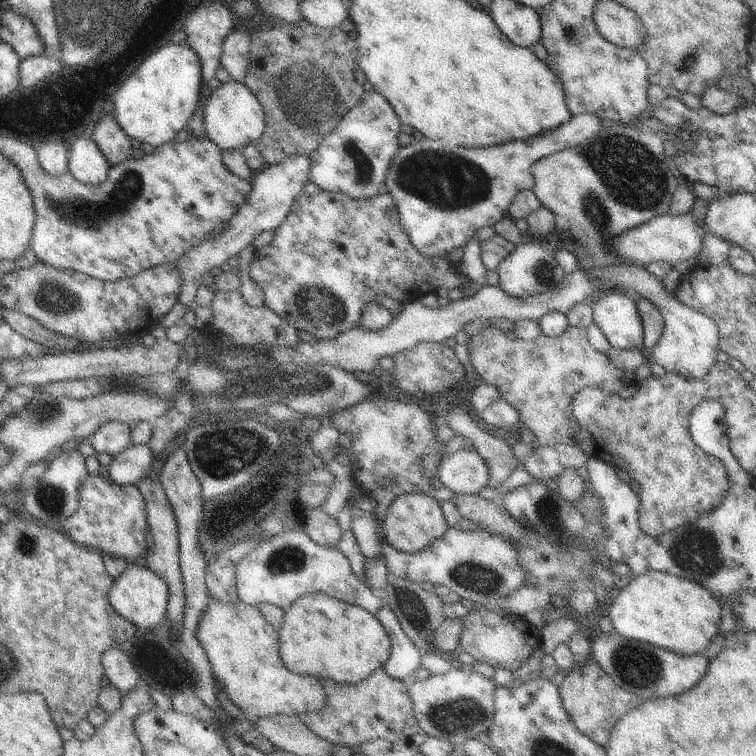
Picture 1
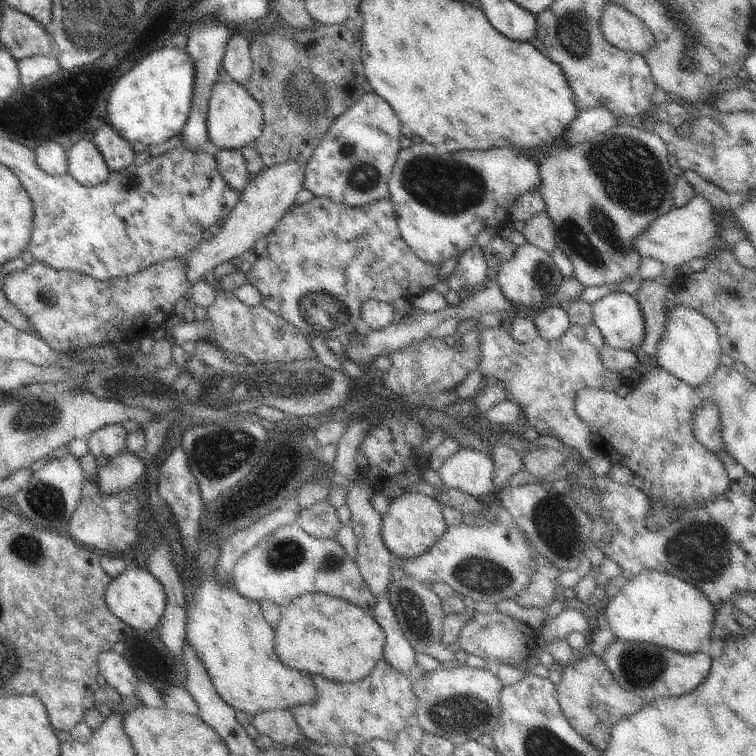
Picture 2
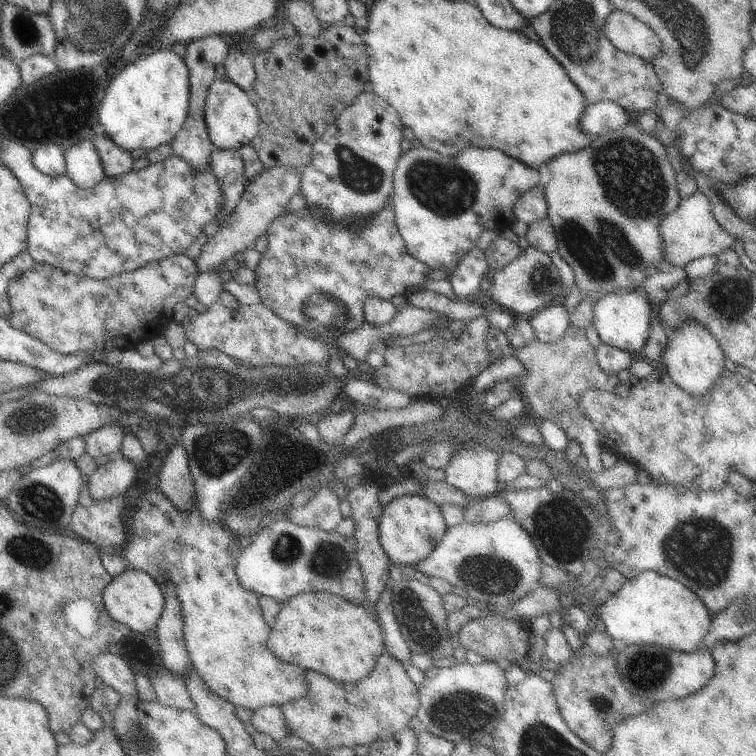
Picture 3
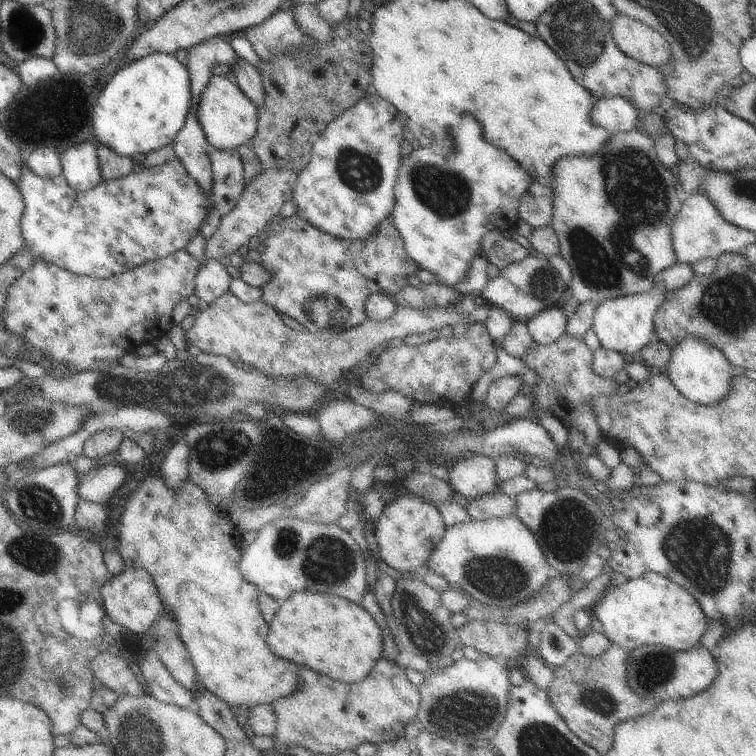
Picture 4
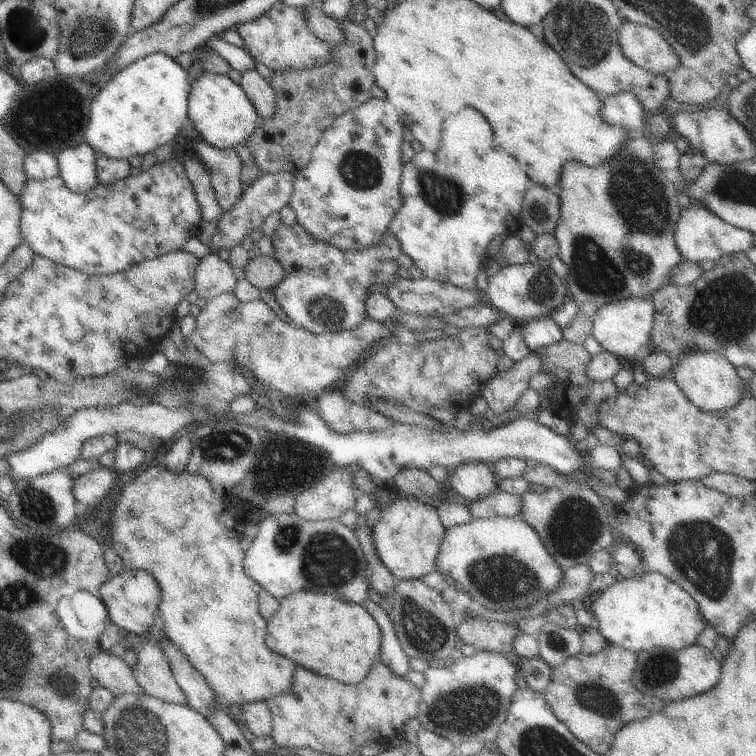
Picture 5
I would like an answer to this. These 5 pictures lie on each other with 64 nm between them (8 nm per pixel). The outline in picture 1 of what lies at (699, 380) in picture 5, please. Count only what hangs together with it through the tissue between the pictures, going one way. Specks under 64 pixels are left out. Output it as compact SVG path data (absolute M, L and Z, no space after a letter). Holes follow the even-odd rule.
M632 262L622 263L621 265L606 265L605 267L598 267L597 269L592 269L588 272L578 269L570 274L566 274L566 276L562 279L562 282L556 286L556 288L545 293L540 293L539 295L532 295L527 299L517 299L516 297L507 295L498 286L486 284L471 297L464 297L459 301L452 301L443 307L426 307L422 305L421 300L405 303L404 307L396 313L395 319L385 329L379 331L373 331L363 325L360 325L338 335L335 339L319 339L318 342L313 344L300 340L291 347L287 347L286 345L267 345L266 343L258 345L255 350L250 347L243 347L242 345L240 345L239 348L228 347L227 350L217 347L216 354L222 358L222 362L228 362L228 364L220 364L220 366L222 366L226 372L233 373L238 373L247 369L250 366L250 360L254 362L254 366L256 367L261 367L262 365L274 365L275 367L279 367L283 364L304 366L321 364L341 366L343 369L350 372L373 373L378 366L380 367L379 362L382 358L384 358L384 356L393 356L405 348L414 346L418 341L424 341L427 343L443 343L444 340L448 340L448 338L456 336L458 332L463 330L464 326L466 326L468 322L479 319L508 319L515 323L522 319L530 319L539 322L541 318L544 318L544 316L548 313L554 311L566 315L569 310L572 310L572 307L575 304L589 301L591 296L598 294L598 292L602 296L612 292L627 292L628 296L630 296L634 302L636 302L639 298L646 298L646 300L649 300L650 303L654 304L654 306L658 308L660 314L663 316L665 325L662 336L652 348L650 361L657 362L667 372L676 372L681 374L683 377L700 380L701 378L704 378L704 375L711 370L713 364L717 361L716 354L718 354L719 350L719 328L716 326L716 323L709 316L706 316L705 314L694 310L691 306L680 302L675 293L669 291L663 285L663 281L658 280L656 276L646 271L642 264Z

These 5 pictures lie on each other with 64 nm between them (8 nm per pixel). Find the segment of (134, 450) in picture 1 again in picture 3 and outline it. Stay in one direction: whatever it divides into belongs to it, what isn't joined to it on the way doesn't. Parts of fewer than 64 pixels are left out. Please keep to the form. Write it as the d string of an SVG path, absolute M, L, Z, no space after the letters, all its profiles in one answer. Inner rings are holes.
M117 454L86 478L85 486L96 500L124 495L130 486L138 482L141 467L142 465L135 465L124 455Z

